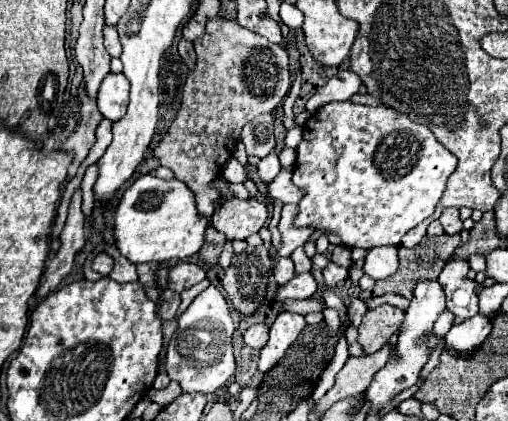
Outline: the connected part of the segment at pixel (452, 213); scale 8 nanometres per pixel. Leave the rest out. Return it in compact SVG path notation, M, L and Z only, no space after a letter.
M456 207L444 209L444 213L442 213L442 217L440 217L440 223L442 223L444 231L450 233L450 235L462 231L462 219L460 219L460 211L458 211Z

